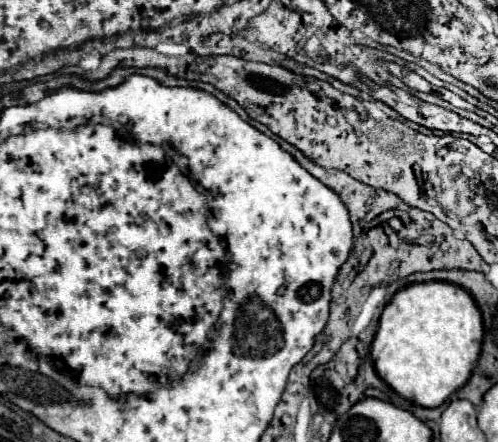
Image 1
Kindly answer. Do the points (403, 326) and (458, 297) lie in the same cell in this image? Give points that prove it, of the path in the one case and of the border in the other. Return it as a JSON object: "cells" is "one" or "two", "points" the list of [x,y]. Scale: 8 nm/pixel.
{"cells":"one","points":[[432,308]]}

